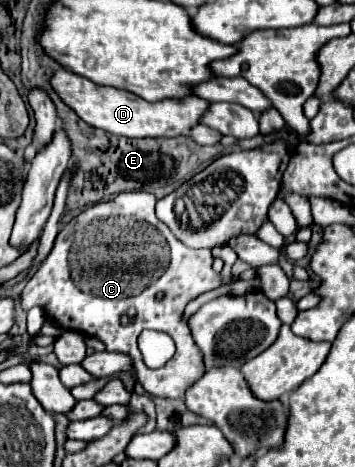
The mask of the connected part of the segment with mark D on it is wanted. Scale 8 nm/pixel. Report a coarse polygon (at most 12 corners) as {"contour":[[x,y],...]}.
{"contour":[[58,69],[52,87],[88,125],[180,137],[210,101],[142,101]]}

